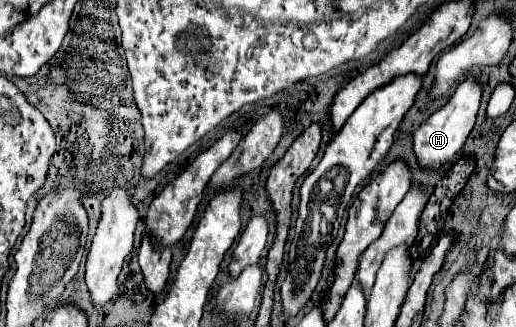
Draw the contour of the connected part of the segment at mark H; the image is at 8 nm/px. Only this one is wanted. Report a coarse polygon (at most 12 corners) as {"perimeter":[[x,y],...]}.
{"perimeter":[[465,80],[413,136],[421,170],[453,162],[475,126],[481,86]]}

